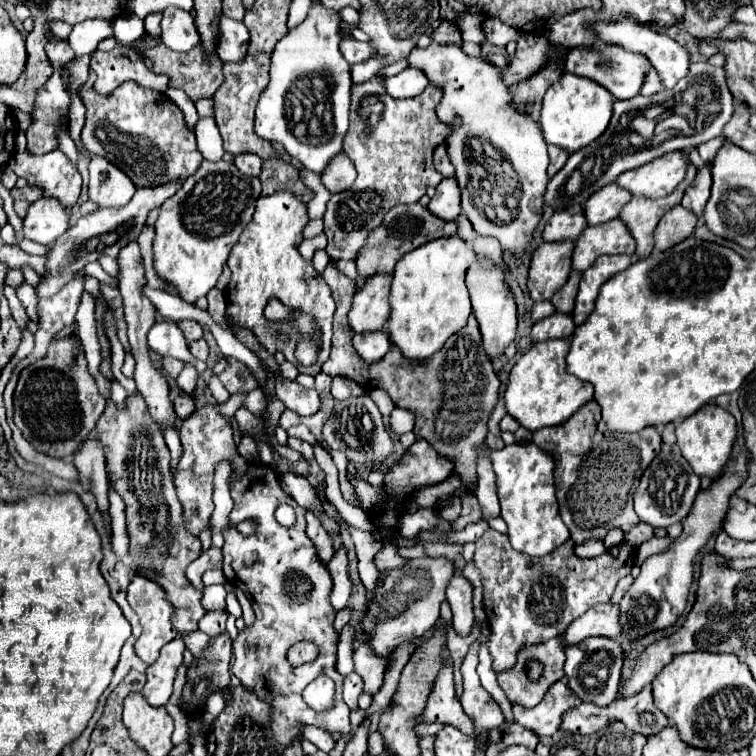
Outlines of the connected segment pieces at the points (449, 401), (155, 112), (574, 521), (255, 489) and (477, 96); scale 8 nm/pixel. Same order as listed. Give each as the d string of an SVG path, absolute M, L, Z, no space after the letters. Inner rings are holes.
M330 262L326 266L326 270L322 272L324 280L328 280L330 288L332 288L332 296L336 300L336 314L334 314L334 336L332 336L332 352L328 362L322 366L322 372L326 372L328 376L336 378L336 376L344 376L350 378L354 382L358 382L364 388L370 386L378 386L382 390L386 390L392 398L392 402L398 408L406 408L412 410L416 416L416 426L414 426L414 434L418 438L428 440L438 452L444 452L444 456L448 456L450 460L456 460L456 472L462 478L462 484L472 492L476 488L478 482L478 472L476 472L476 464L478 464L478 454L476 448L484 442L486 434L488 434L488 426L486 420L498 400L498 378L492 370L492 364L482 348L482 338L480 338L480 330L478 330L478 322L474 316L468 318L468 324L456 332L456 336L450 336L448 344L444 344L444 348L440 352L436 352L436 356L432 356L432 360L404 360L404 356L400 356L400 350L396 350L392 346L392 350L384 356L384 360L378 360L376 364L364 364L364 360L360 360L360 356L356 356L356 350L352 348L352 336L354 332L348 328L348 308L352 306L352 298L356 294L356 282L350 280L348 276L344 276L334 262Z
M90 70L88 80L80 86L84 106L90 100L82 128L82 142L90 154L100 154L118 164L138 188L158 186L176 178L186 180L198 170L204 158L196 148L194 132L186 126L182 110L166 94L124 82L110 96L98 96L92 92L92 80L96 80L96 74Z
M590 400L564 424L534 432L534 442L556 458L556 496L560 514L576 544L582 544L586 538L604 538L610 528L622 528L626 532L640 522L632 508L632 494L642 472L662 446L658 428L644 428L636 434L598 432L598 420L600 406Z
M252 466L248 468L238 480L234 480L230 484L230 492L232 492L232 500L234 500L234 508L232 512L228 514L228 520L230 520L230 526L224 528L224 566L226 568L232 568L234 576L242 582L238 584L238 588L242 588L242 592L248 596L248 600L252 602L252 608L256 612L256 622L246 628L244 632L240 632L240 636L237 636L232 641L232 656L233 656L233 674L252 692L256 692L262 700L270 702L272 704L272 732L274 732L274 738L282 744L282 746L288 746L298 734L298 728L294 728L298 722L304 722L304 724L314 724L326 732L342 732L346 734L350 730L350 720L348 720L348 714L350 714L350 708L346 706L346 702L342 700L342 684L344 684L344 678L338 670L336 670L336 642L338 642L338 634L334 630L334 616L336 616L336 610L332 608L330 604L330 592L332 592L332 576L328 572L328 566L320 562L320 558L316 556L316 546L308 540L306 536L306 520L304 520L304 512L302 508L296 508L296 524L286 528L282 526L276 518L274 518L274 512L276 508L282 504L282 500L286 500L288 504L294 506L294 500L288 498L284 494L284 490L280 488L280 478L278 474L268 474L268 476L276 476L276 486L272 486L272 482L266 480L266 476L260 476L254 472L254 468L260 468L260 466ZM246 518L256 518L258 520L258 532L254 536L242 536L238 534L236 530L236 524L246 520ZM300 640L310 640L318 646L320 654L316 658L316 662L308 662L308 664L302 664L298 668L290 666L288 660L286 660L286 652L288 648L294 644L294 642L300 642ZM250 644L256 646L256 650L250 650ZM320 674L326 674L330 676L334 682L336 682L336 706L328 712L314 712L310 710L304 702L302 702L302 690Z
M434 42L428 48L414 48L408 54L408 62L410 66L420 68L430 84L444 90L436 114L442 122L454 126L452 136L446 138L446 146L450 160L456 166L464 214L480 236L490 232L510 256L522 256L542 220L544 192L548 184L546 168L550 160L538 124L510 108L508 86L502 84L500 70L484 58L466 56L458 44ZM476 144L482 144L484 148L478 150ZM478 156L484 156L484 160ZM482 214L486 214L488 220L480 220Z

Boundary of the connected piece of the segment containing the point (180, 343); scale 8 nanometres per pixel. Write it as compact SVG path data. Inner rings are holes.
M156 322L154 328L148 332L148 346L150 350L154 350L156 354L164 356L172 356L184 362L192 363L197 369L198 376L206 370L205 362L202 362L190 354L188 350L188 342L184 340L184 334L180 332L176 322Z

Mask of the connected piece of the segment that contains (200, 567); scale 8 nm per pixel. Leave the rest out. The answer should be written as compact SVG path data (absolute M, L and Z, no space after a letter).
M210 548L206 552L202 552L186 570L186 576L192 584L196 584L196 588L200 588L200 578L206 570L212 570L212 568L222 568L222 552L218 548Z

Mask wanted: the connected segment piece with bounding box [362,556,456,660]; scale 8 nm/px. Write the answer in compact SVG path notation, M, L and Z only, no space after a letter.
M414 558L408 560L402 568L394 568L382 580L376 590L374 600L368 604L368 614L362 620L362 626L370 632L370 644L378 656L390 660L390 650L398 644L422 636L430 626L440 618L440 604L444 600L444 590L454 578L454 562L440 558Z

